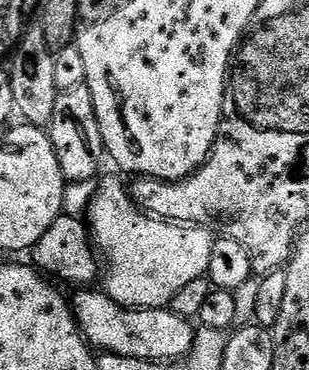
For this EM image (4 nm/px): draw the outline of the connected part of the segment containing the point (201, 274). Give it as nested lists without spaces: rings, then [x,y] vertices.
[[[108,176],[95,185],[96,193],[88,204],[87,227],[90,229],[90,240],[98,253],[99,259],[108,263],[108,269],[103,269],[103,291],[107,292],[114,302],[124,308],[168,308],[182,286],[186,282],[194,282],[207,277],[210,266],[210,250],[214,239],[214,232],[208,226],[196,226],[188,222],[169,222],[158,220],[142,212],[132,201],[132,193],[120,180]]]

